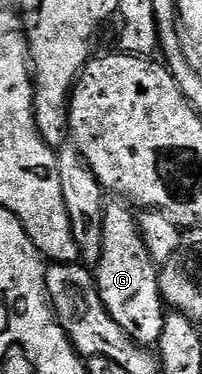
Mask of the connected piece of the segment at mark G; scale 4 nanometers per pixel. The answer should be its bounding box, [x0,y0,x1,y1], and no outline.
[96,200,168,348]

